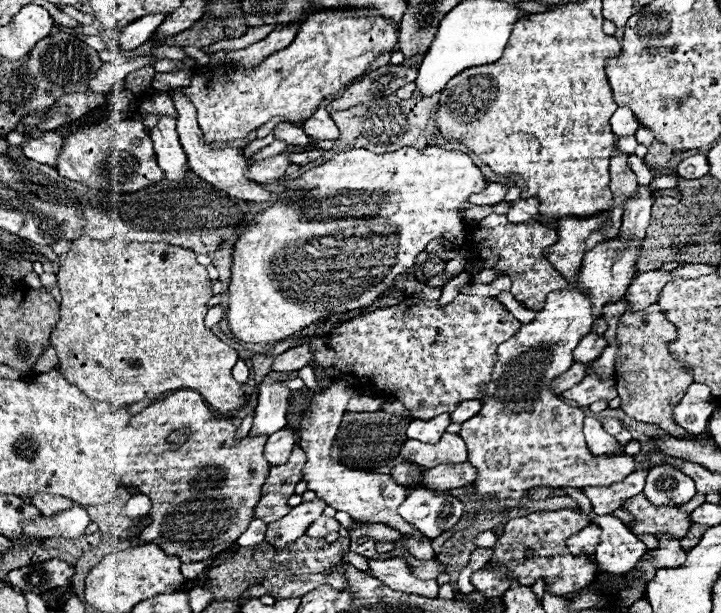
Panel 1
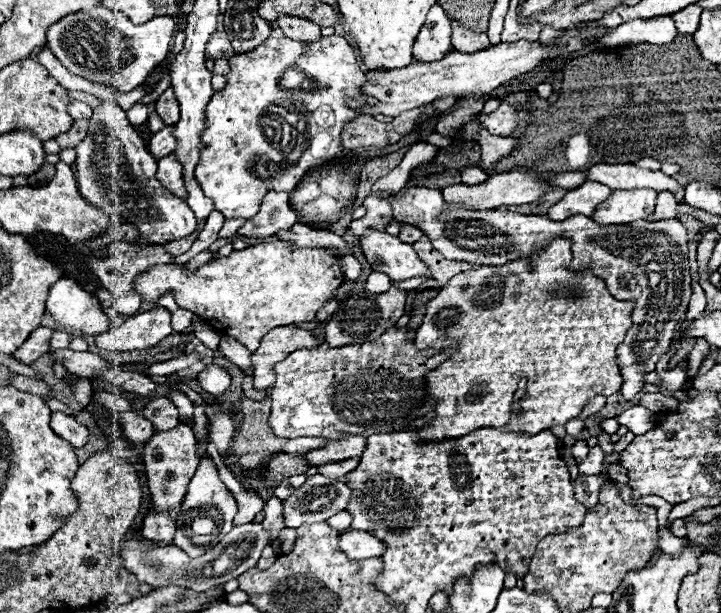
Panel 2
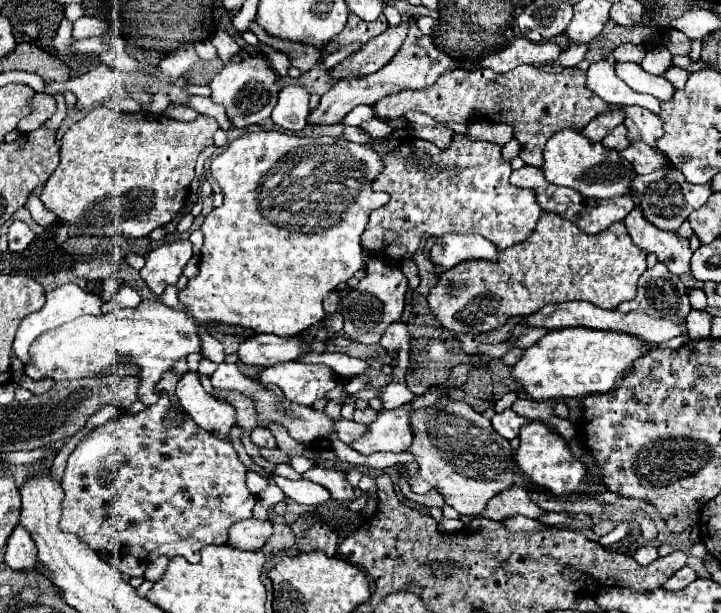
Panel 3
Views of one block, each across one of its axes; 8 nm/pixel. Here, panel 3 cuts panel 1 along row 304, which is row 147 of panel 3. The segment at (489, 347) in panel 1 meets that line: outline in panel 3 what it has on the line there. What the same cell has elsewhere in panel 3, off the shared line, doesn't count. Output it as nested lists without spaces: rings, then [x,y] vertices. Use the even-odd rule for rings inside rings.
[[[454,134],[450,146],[442,150],[436,144],[420,138],[404,138],[398,148],[382,156],[382,164],[384,164],[382,172],[372,180],[372,190],[388,192],[390,202],[370,214],[368,226],[362,234],[362,248],[380,258],[386,256],[386,260],[392,260],[392,262],[412,260],[424,236],[440,238],[444,234],[454,234],[454,232],[480,234],[502,250],[524,242],[536,228],[538,218],[542,216],[542,208],[536,204],[536,196],[508,182],[512,168],[510,168],[510,162],[502,158],[500,144],[468,138],[464,134]]]

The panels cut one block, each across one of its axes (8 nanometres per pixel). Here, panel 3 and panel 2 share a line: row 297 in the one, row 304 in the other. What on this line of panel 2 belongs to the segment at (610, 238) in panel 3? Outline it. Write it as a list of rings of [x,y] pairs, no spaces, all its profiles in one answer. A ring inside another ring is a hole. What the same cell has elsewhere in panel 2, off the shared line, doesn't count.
[[[554,238],[548,242],[548,246],[540,248],[540,250],[534,250],[530,252],[528,258],[516,258],[508,264],[502,264],[502,266],[480,266],[476,270],[468,270],[468,272],[460,272],[456,274],[452,280],[448,280],[448,284],[438,292],[438,296],[434,300],[428,302],[428,312],[424,316],[424,322],[420,324],[418,332],[416,332],[416,348],[446,348],[450,344],[458,344],[458,350],[444,362],[440,364],[440,368],[436,368],[436,372],[430,372],[426,376],[428,380],[428,400],[426,400],[426,406],[420,410],[422,414],[434,410],[436,412],[436,418],[422,426],[422,432],[420,436],[424,440],[444,440],[444,438],[460,438],[476,428],[486,428],[486,426],[492,426],[492,428],[506,428],[508,430],[516,430],[516,432],[526,432],[526,434],[536,434],[536,432],[542,432],[546,428],[552,428],[556,424],[566,424],[568,420],[576,418],[582,408],[598,394],[602,396],[612,396],[616,394],[620,388],[622,388],[622,376],[620,376],[620,368],[616,364],[616,348],[618,344],[624,340],[628,328],[632,326],[632,320],[630,320],[630,312],[634,308],[634,302],[632,300],[616,300],[602,278],[598,278],[592,268],[586,268],[586,270],[570,270],[568,264],[572,262],[572,240],[568,238]],[[520,380],[526,380],[526,392],[528,396],[520,402],[522,408],[524,408],[524,414],[522,416],[512,416],[512,410],[510,410],[510,402],[514,402],[514,392],[518,390],[518,384]]]

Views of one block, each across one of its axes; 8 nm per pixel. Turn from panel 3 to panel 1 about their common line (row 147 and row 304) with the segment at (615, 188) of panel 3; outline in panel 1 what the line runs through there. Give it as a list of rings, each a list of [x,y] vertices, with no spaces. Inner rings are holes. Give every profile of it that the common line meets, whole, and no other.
[[[620,238],[592,248],[584,256],[578,284],[570,284],[566,290],[548,294],[544,310],[540,310],[536,318],[530,324],[522,326],[510,340],[498,346],[490,382],[482,386],[484,392],[482,410],[470,420],[462,422],[462,428],[458,432],[458,436],[468,446],[468,460],[478,468],[474,484],[474,494],[478,498],[472,500],[474,508],[492,508],[492,510],[520,508],[526,502],[530,502],[526,498],[526,492],[536,486],[552,486],[552,488],[610,486],[622,482],[636,470],[634,456],[628,454],[592,456],[582,434],[584,412],[580,408],[568,406],[556,392],[552,392],[552,382],[574,364],[572,352],[578,346],[578,342],[592,330],[592,322],[602,316],[602,306],[608,300],[618,300],[618,296],[626,292],[628,284],[632,282],[632,272],[636,268],[640,248],[642,244],[620,244]]]

